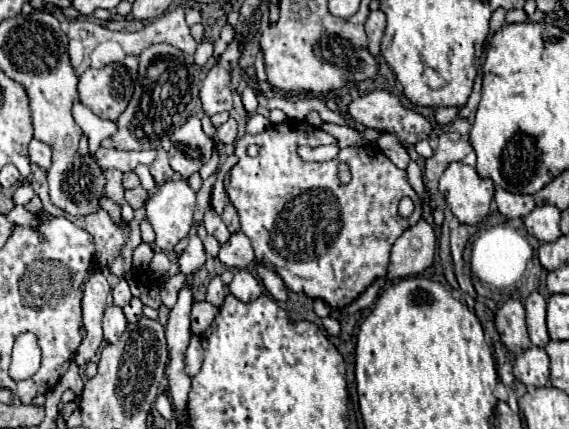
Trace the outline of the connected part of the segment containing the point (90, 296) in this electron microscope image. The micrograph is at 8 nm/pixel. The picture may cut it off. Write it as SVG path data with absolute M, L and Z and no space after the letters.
M94 271L84 285L82 317L84 317L86 335L74 357L78 367L84 367L96 355L96 349L102 343L102 315L106 309L108 293L110 293L110 285L106 277L102 275L102 271Z

